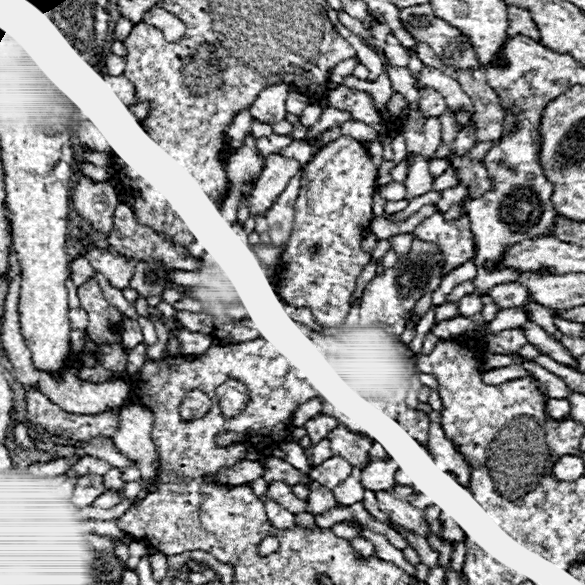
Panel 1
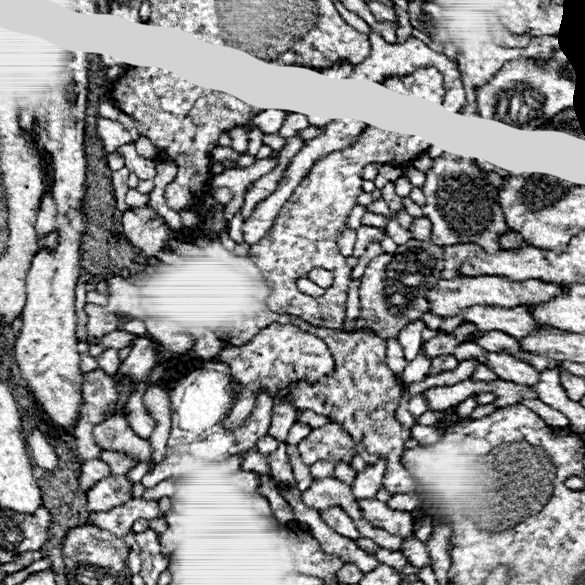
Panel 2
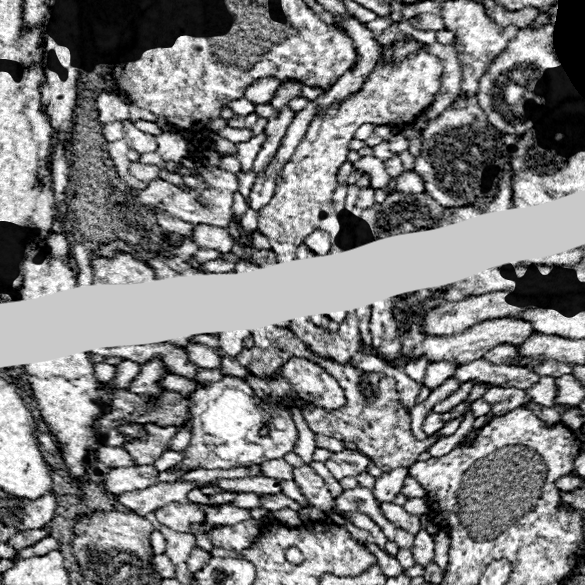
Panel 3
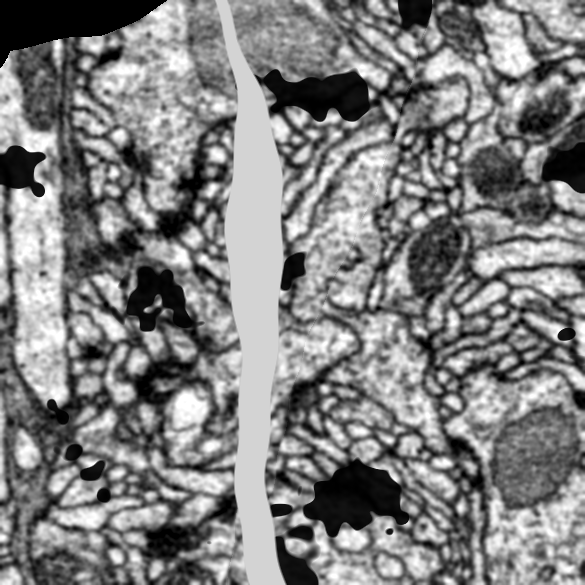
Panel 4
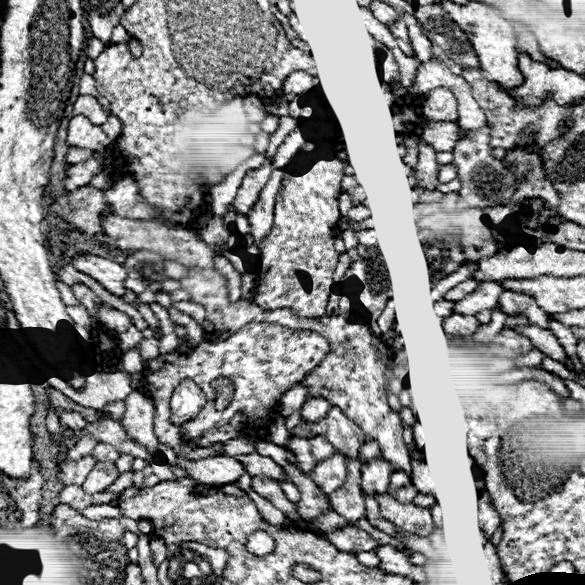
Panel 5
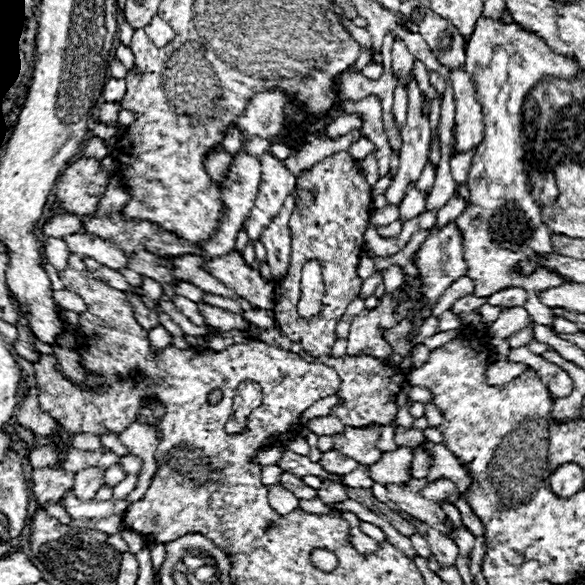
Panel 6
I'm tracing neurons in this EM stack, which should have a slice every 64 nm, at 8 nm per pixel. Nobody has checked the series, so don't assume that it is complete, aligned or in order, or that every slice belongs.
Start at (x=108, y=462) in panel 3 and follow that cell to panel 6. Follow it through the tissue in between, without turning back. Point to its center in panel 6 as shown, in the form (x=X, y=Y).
(x=47, y=486)

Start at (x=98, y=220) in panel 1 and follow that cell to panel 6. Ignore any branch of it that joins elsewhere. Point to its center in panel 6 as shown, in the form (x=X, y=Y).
(x=80, y=184)

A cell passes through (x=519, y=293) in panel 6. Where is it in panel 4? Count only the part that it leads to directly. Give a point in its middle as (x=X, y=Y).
(x=525, y=299)

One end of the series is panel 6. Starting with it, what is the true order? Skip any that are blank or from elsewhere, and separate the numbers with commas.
6, 1, 5, 4, 2, 3

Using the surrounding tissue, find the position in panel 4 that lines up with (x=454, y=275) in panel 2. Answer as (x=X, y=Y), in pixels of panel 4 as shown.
(x=479, y=242)

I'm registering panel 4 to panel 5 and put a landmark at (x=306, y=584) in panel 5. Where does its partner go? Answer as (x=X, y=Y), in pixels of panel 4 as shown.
(x=352, y=551)

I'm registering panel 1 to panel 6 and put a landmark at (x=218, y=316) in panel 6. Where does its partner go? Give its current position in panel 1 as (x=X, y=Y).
(x=194, y=322)

